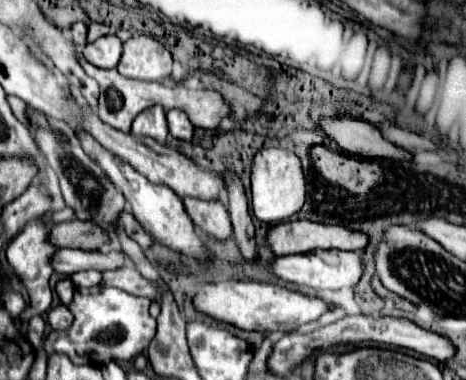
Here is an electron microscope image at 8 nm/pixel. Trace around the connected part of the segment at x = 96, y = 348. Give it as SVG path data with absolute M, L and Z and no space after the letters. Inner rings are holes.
M93 286L93 288L75 288L73 300L67 306L73 312L73 324L67 330L53 330L43 340L43 350L47 356L65 354L71 362L91 362L103 364L109 360L131 360L143 352L151 338L155 336L155 318L149 314L149 298L139 298L127 294L119 288Z

